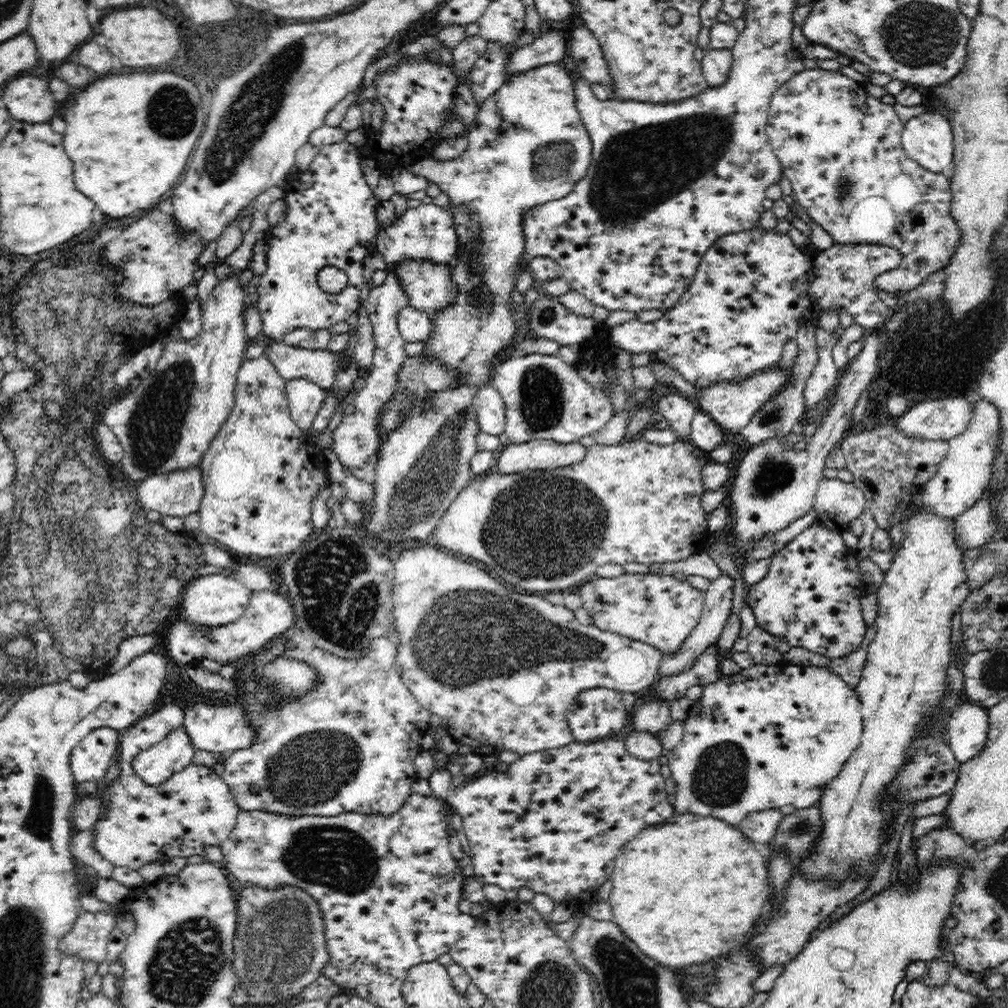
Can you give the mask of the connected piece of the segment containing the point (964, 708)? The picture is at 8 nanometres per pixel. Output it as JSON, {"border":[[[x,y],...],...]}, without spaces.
{"border":[[[972,702],[958,705],[950,714],[946,739],[954,758],[960,763],[974,758],[988,740],[987,709]]]}

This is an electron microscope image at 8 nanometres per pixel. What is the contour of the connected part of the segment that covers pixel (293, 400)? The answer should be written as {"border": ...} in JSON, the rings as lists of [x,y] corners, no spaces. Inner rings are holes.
{"border":[[[302,378],[287,381],[285,391],[292,420],[303,431],[310,432],[316,412],[320,410],[328,391]]]}

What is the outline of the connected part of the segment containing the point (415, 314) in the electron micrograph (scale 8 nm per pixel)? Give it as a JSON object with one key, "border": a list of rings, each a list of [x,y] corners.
{"border":[[[409,304],[397,314],[397,323],[406,342],[425,342],[433,331],[432,319]]]}

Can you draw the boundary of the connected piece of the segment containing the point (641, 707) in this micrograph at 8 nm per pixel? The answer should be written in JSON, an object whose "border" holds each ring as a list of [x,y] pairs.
{"border":[[[658,699],[641,702],[631,714],[634,719],[634,732],[644,732],[662,735],[667,730],[671,720],[670,701]]]}

